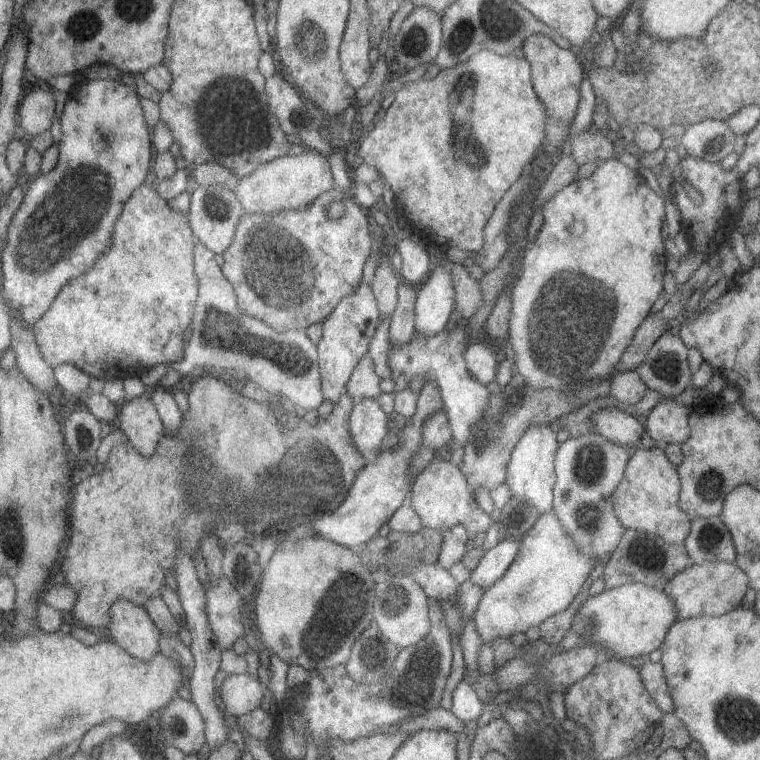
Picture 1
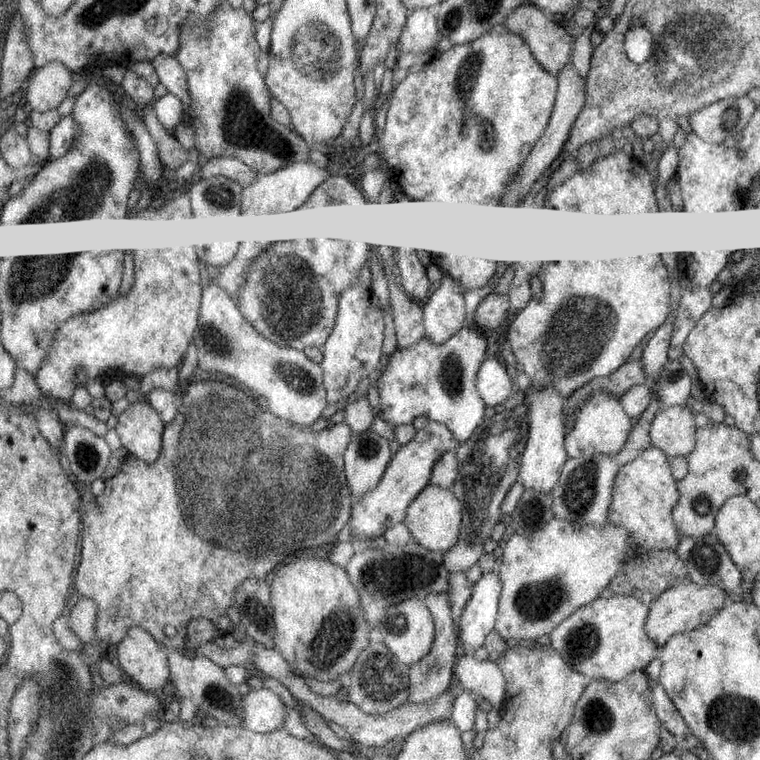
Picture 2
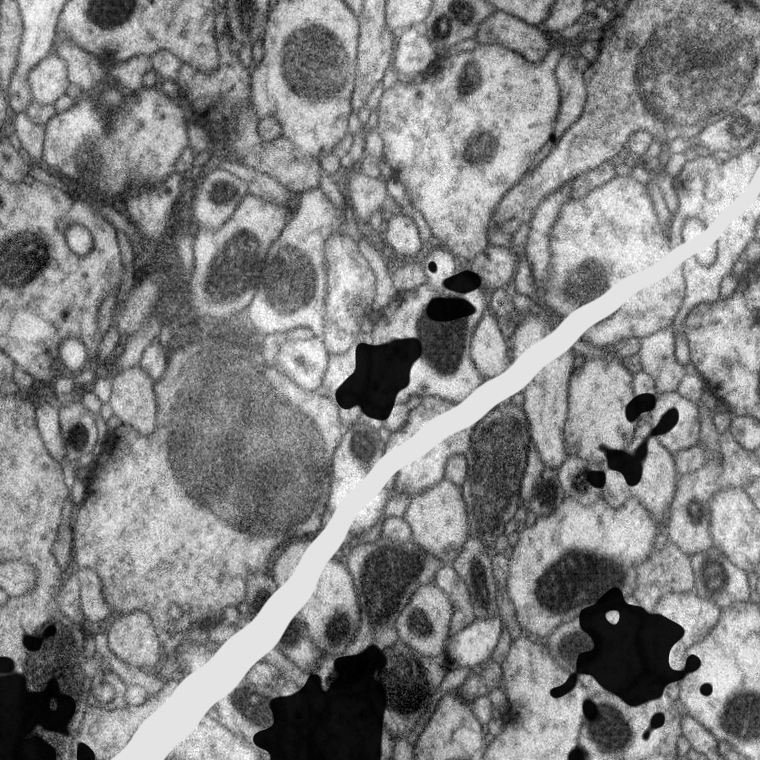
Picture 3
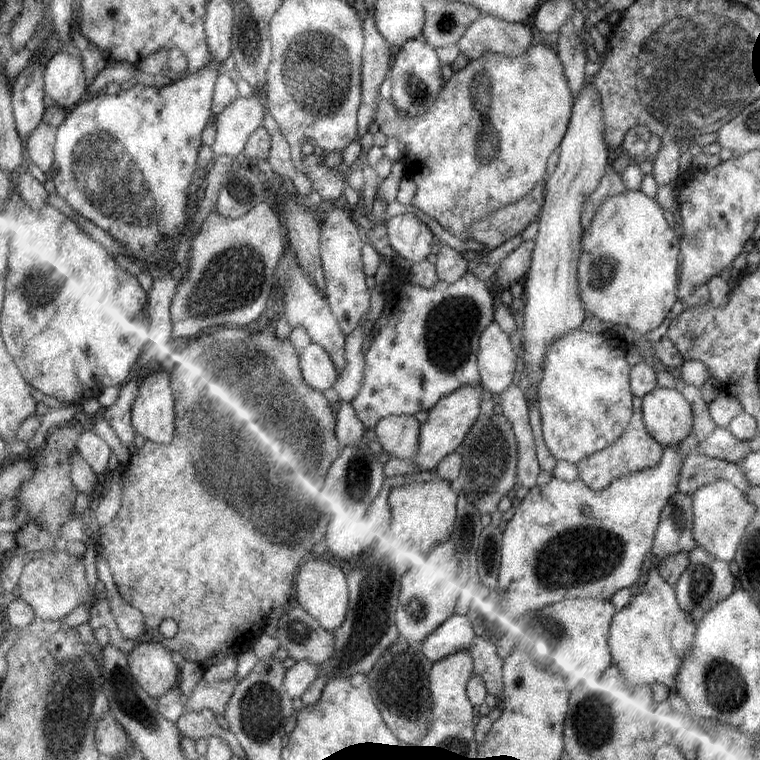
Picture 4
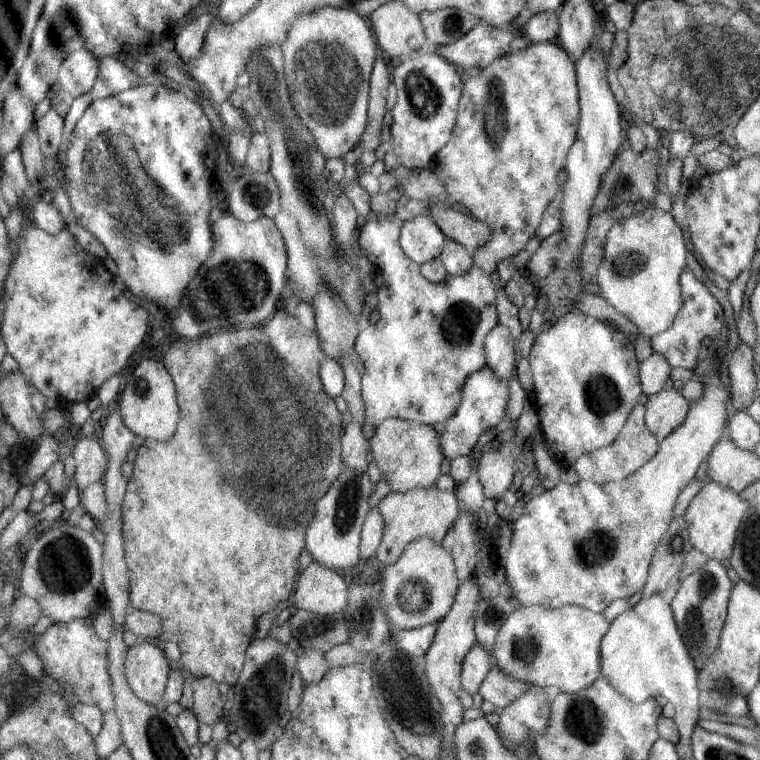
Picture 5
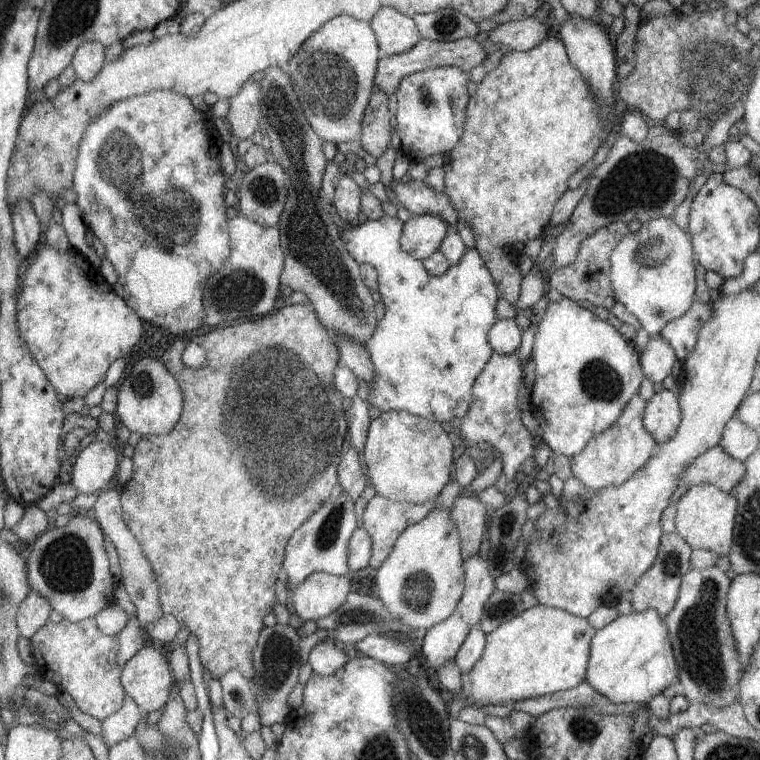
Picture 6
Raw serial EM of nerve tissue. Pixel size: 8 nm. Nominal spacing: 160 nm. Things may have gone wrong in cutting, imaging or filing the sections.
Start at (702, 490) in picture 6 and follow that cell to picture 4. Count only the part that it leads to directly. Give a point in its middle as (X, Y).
(720, 511)

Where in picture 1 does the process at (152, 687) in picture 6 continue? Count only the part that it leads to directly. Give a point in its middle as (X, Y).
(132, 626)

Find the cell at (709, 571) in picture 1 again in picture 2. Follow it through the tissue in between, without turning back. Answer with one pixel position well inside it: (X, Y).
(679, 608)

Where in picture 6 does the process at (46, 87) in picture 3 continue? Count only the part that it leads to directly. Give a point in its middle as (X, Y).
(90, 59)

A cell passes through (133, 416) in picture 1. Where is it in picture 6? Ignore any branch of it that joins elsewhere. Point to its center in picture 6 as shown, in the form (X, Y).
(151, 402)

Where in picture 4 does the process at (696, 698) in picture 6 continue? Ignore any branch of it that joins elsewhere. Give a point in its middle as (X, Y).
(706, 581)

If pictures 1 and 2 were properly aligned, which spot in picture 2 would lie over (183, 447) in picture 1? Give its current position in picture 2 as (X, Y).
(183, 462)

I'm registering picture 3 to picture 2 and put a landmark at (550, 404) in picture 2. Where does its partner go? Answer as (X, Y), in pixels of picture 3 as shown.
(555, 392)

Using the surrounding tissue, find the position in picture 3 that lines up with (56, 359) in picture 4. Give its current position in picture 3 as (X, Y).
(39, 342)

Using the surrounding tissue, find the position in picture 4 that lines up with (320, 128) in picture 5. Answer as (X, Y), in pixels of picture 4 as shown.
(315, 124)

